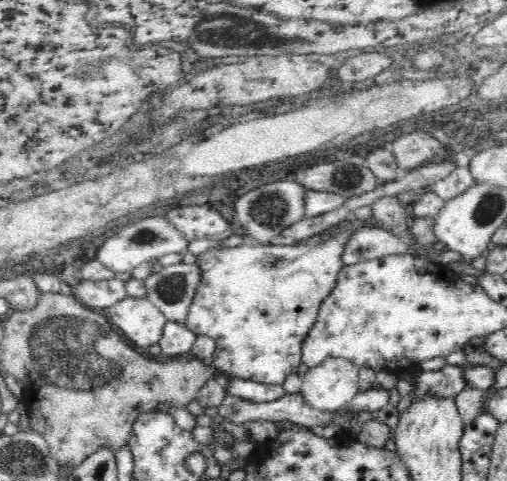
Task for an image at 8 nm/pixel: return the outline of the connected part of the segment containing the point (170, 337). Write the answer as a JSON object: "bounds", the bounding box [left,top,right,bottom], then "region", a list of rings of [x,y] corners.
{"bounds":[159,321,197,359],"region":[[[167,321],[159,341],[160,353],[170,359],[189,358],[196,337],[197,335],[183,323]]]}

